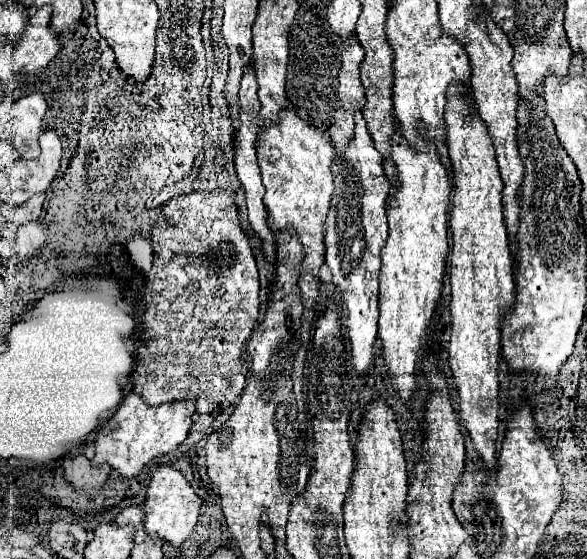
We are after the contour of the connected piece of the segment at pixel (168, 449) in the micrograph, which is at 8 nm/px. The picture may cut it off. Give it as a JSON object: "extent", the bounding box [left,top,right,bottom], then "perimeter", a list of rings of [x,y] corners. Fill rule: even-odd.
{"extent":[92,394,194,478],"perimeter":[[[128,394],[118,406],[116,414],[108,420],[108,424],[96,436],[96,456],[92,458],[94,466],[108,464],[122,478],[136,478],[140,470],[156,456],[172,454],[188,436],[192,426],[194,402],[174,402],[160,404],[158,408],[150,408],[142,402],[138,394]]]}

